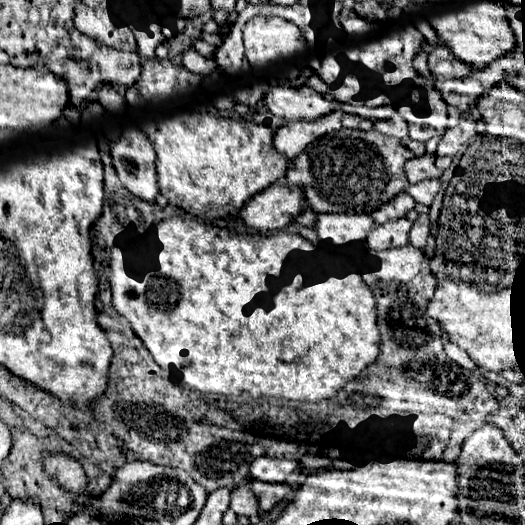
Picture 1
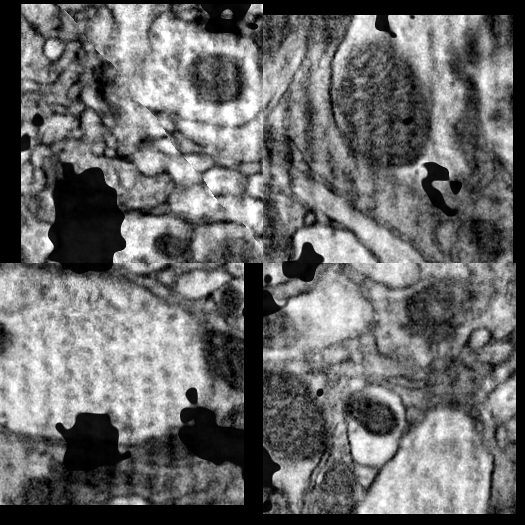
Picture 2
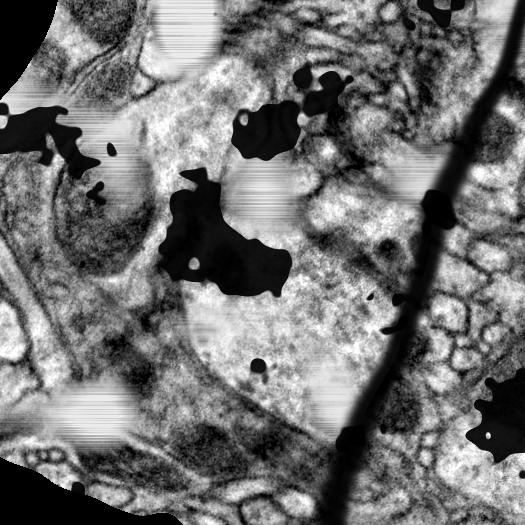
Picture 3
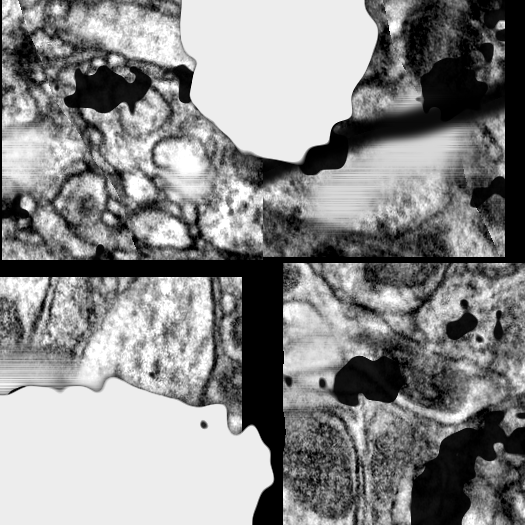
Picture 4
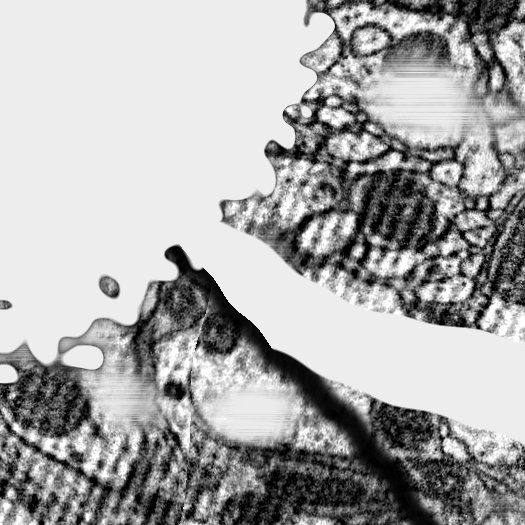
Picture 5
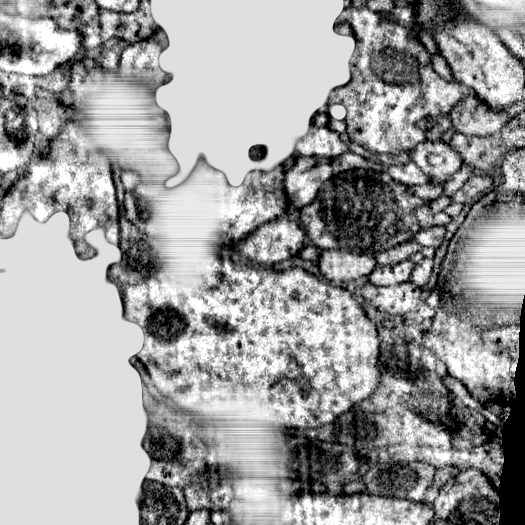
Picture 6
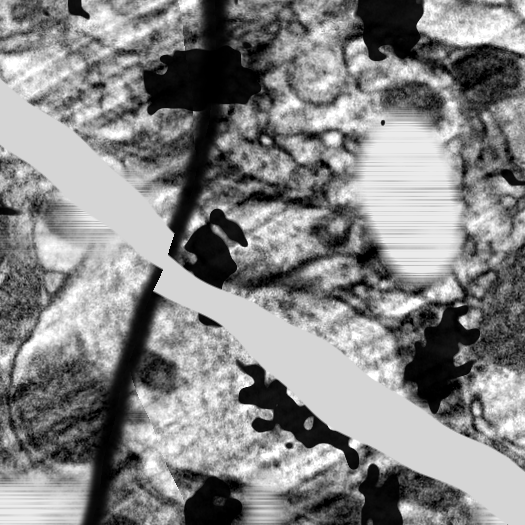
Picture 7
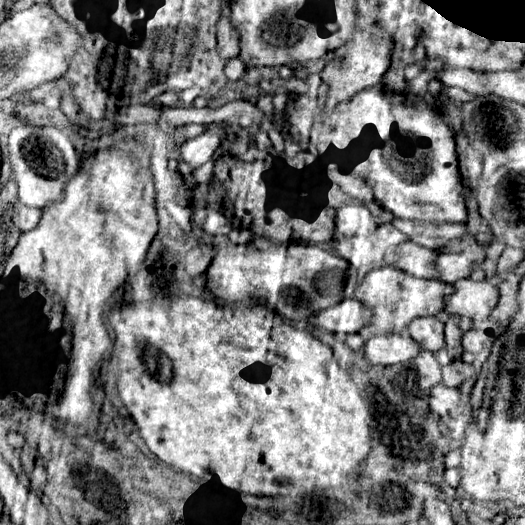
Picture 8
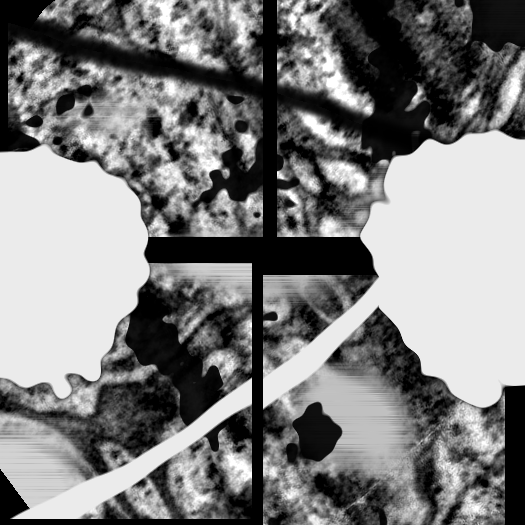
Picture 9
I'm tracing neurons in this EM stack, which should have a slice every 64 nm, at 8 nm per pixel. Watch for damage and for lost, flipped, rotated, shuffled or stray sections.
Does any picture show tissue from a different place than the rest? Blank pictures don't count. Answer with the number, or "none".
9

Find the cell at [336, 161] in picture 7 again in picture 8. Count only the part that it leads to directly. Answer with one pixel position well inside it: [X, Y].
[353, 222]

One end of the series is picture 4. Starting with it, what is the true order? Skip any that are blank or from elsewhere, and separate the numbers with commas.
4, 6, 1, 5, 7, 2, 3, 8

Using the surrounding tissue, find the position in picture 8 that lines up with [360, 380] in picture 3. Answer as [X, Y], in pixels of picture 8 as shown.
[306, 427]

